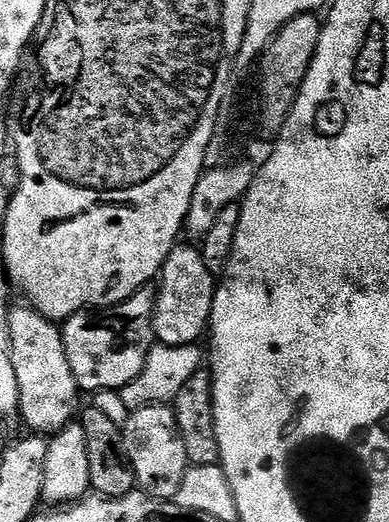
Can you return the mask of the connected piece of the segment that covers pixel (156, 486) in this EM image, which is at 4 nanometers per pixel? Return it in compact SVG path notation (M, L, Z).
M161 405L159 407L143 407L142 409L138 409L137 411L131 412L127 416L128 420L123 420L122 430L124 432L124 452L126 453L126 457L130 461L130 465L134 469L134 477L136 478L136 485L139 490L143 491L144 494L148 495L152 499L163 499L165 501L175 500L176 494L178 493L178 485L182 485L182 477L185 473L188 472L189 469L189 461L186 457L186 445L182 445L182 437L180 436L180 432L176 430L176 412L173 410L171 406Z

